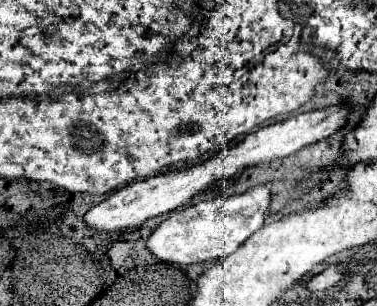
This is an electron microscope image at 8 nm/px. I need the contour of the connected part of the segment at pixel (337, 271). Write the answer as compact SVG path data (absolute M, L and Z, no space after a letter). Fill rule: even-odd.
M329 266L325 272L313 276L309 282L307 282L307 288L309 290L327 290L331 286L335 286L339 280L343 278L343 266Z

